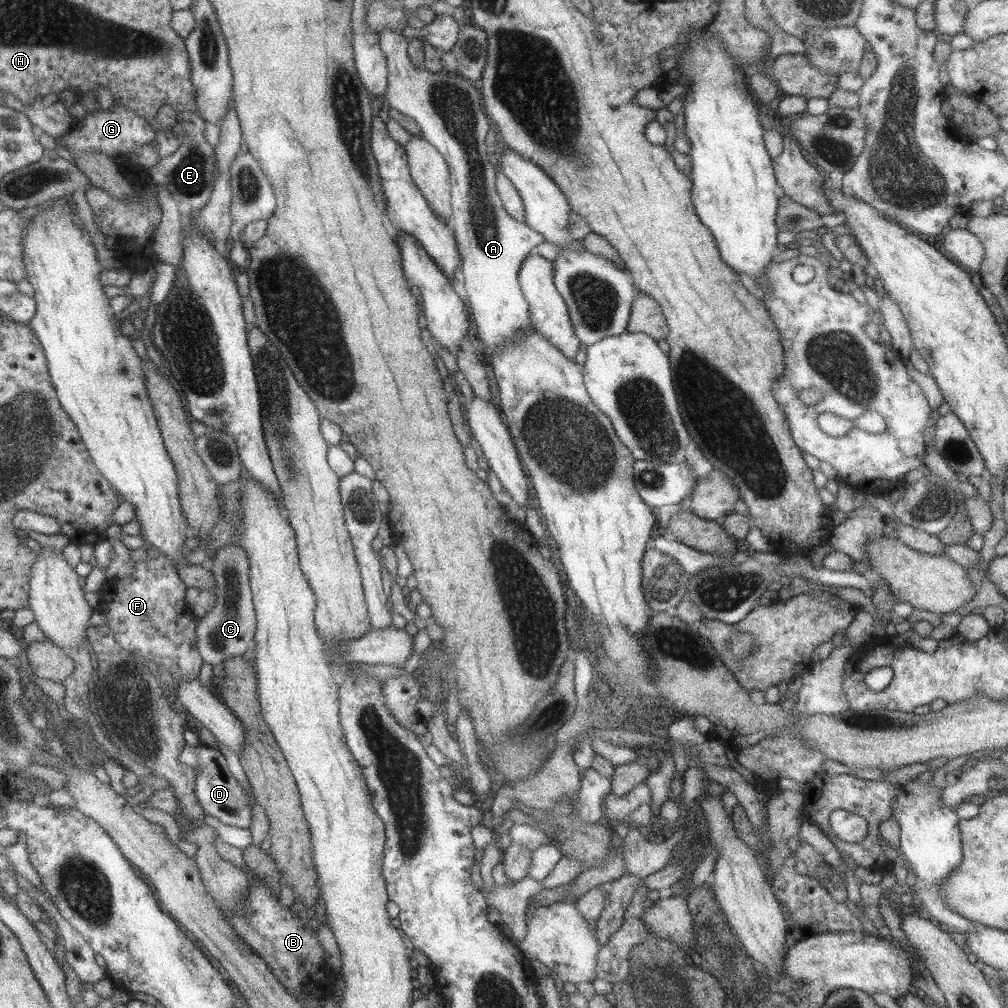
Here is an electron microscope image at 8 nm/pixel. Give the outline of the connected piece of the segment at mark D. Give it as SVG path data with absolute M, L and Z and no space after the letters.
M185 743L178 754L177 761L192 769L192 775L195 776L194 795L205 814L215 817L227 826L249 828L252 812L248 803L248 796L240 787L237 779L231 774L224 756L218 750L204 744L190 746Z

